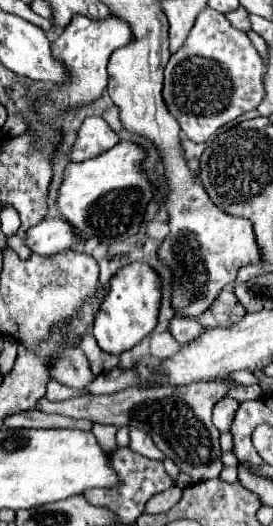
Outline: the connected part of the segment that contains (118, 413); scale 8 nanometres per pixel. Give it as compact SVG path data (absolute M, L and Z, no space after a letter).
M191 383L187 387L129 387L113 395L83 395L67 401L51 403L41 399L37 409L45 413L57 413L75 419L91 419L95 423L107 425L133 425L149 433L155 445L169 457L183 473L187 473L195 483L219 477L221 445L219 431L213 429L211 409L227 393L227 383Z

